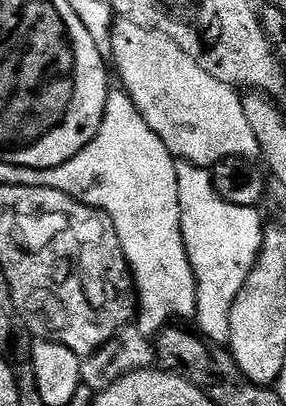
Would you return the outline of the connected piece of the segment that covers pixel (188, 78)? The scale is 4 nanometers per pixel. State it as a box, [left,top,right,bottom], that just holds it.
[109,19,259,169]

